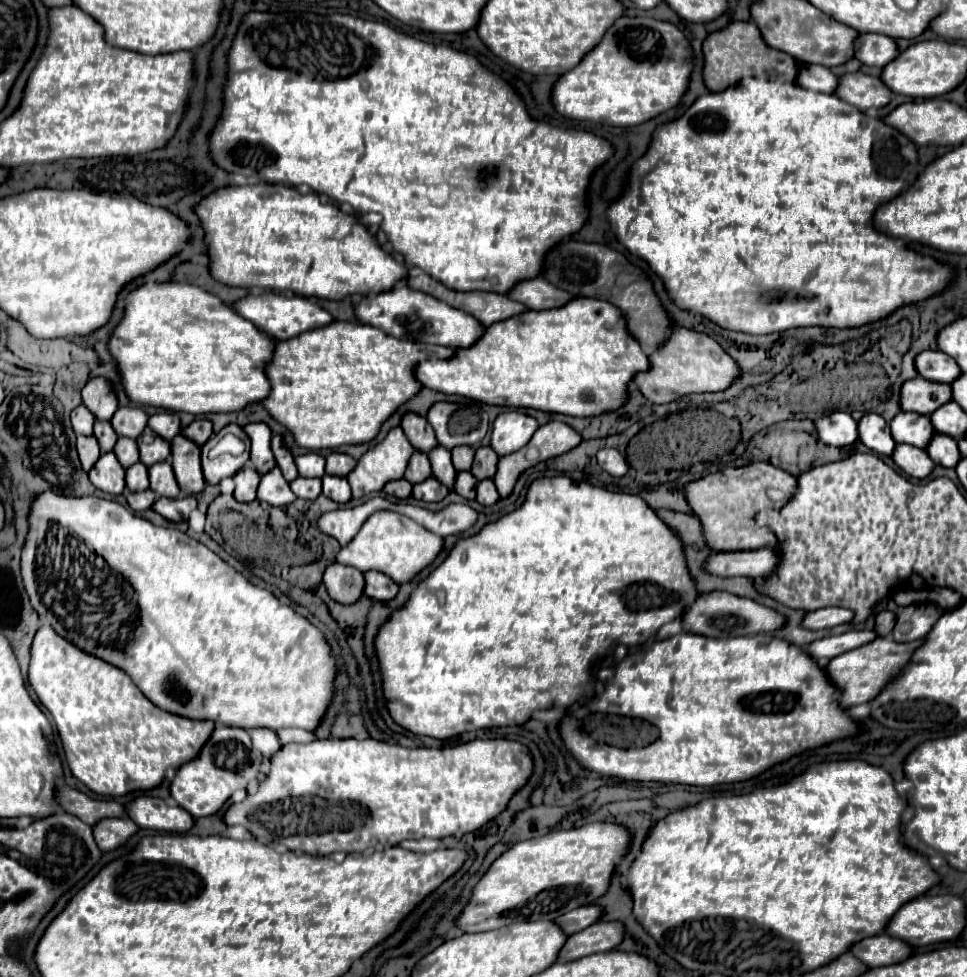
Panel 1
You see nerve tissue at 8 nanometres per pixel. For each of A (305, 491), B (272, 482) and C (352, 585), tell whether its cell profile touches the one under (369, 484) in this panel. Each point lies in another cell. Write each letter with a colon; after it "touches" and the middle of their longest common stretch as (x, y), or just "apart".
A: apart
B: apart
C: apart

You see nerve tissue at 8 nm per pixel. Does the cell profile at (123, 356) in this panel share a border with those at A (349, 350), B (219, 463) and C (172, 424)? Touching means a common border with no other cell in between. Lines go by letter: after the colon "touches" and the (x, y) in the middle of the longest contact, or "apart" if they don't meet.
A: touches (264, 372)
B: apart
C: touches (170, 411)

